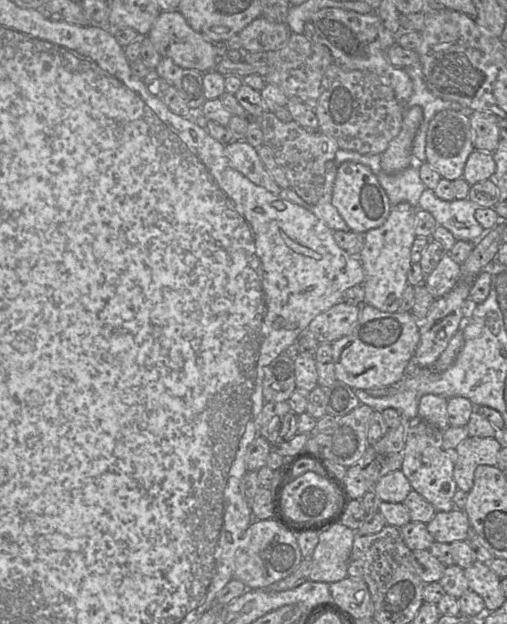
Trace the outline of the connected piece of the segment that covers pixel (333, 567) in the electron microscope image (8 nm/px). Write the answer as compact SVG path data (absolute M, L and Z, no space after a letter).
M341 522L319 532L319 542L311 556L310 581L331 584L348 576L355 534Z

